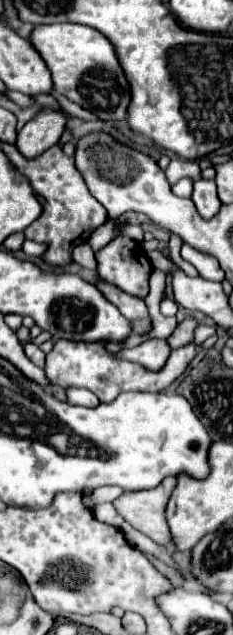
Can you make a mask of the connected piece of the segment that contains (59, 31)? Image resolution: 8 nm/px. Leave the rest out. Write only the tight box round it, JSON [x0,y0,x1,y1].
[29,24,129,120]

